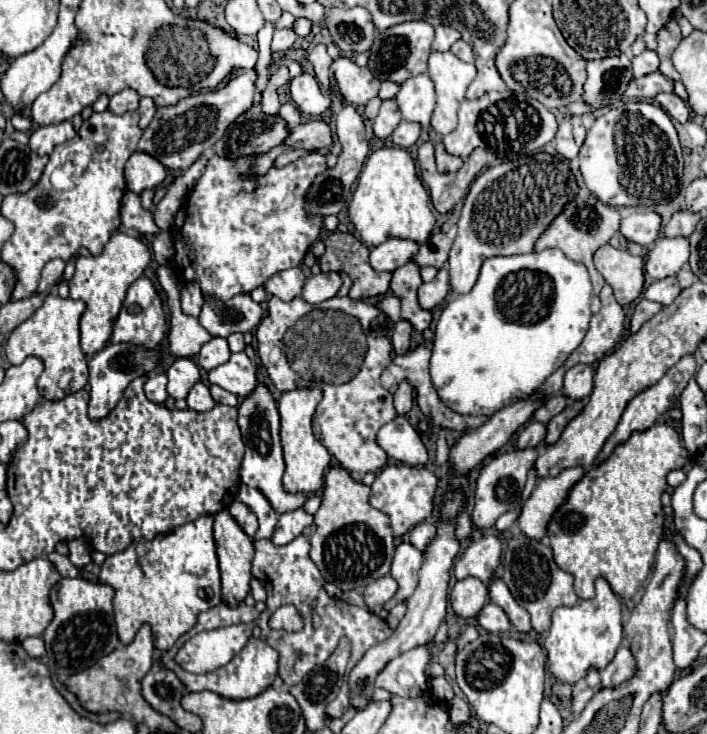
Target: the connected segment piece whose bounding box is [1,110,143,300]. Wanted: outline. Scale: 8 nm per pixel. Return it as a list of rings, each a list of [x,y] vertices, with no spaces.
[[[111,110],[93,112],[77,132],[77,136],[91,148],[91,162],[81,174],[73,174],[75,186],[71,190],[57,190],[49,182],[51,172],[61,166],[59,150],[55,150],[49,156],[49,164],[33,190],[27,194],[13,194],[3,198],[1,212],[15,224],[13,236],[1,248],[1,260],[7,262],[17,274],[13,300],[29,298],[35,294],[41,270],[49,260],[61,258],[63,262],[69,262],[79,248],[87,248],[93,256],[103,252],[111,230],[119,228],[121,224],[119,208],[127,190],[123,166],[137,150],[141,134],[143,130],[139,128],[137,112],[125,112],[121,116],[113,114]]]

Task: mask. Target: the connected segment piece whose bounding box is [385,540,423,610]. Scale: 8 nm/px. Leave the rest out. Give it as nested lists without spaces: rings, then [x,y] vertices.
[[[403,540],[397,550],[395,550],[395,558],[391,564],[391,576],[399,582],[399,590],[397,596],[387,602],[385,610],[393,608],[397,602],[409,598],[417,586],[417,570],[423,562],[423,554],[421,550],[417,550],[409,540]]]

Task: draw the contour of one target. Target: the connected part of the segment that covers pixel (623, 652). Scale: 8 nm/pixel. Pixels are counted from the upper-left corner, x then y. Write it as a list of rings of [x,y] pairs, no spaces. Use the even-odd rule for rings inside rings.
[[[623,644],[615,658],[609,662],[609,666],[605,666],[601,670],[601,686],[615,686],[615,684],[621,684],[623,680],[629,680],[637,674],[637,662],[635,662],[635,656],[633,652],[629,650],[627,644]]]

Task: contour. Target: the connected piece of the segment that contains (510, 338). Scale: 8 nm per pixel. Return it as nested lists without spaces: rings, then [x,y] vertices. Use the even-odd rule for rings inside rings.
[[[543,250],[543,252],[529,252],[529,254],[519,254],[519,256],[493,256],[487,258],[481,266],[481,274],[477,284],[471,288],[467,294],[457,294],[453,300],[447,302],[445,310],[441,312],[441,318],[435,328],[435,342],[433,342],[433,356],[431,356],[431,380],[437,388],[439,398],[455,412],[459,414],[471,414],[471,416],[491,416],[503,406],[523,400],[529,394],[533,394],[563,362],[567,356],[581,344],[589,330],[589,318],[591,318],[591,280],[587,274],[587,268],[579,262],[571,262],[561,250]]]

